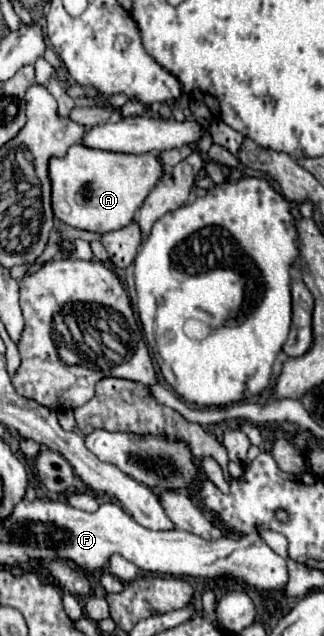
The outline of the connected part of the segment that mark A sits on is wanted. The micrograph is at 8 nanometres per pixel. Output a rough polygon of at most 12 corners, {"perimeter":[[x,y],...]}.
{"perimeter":[[74,144],[50,160],[54,216],[120,230],[162,174],[156,154]]}

